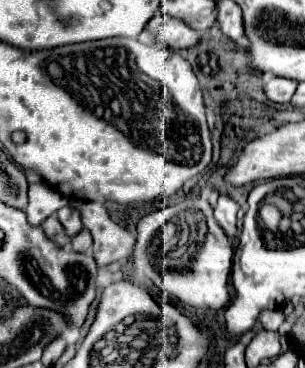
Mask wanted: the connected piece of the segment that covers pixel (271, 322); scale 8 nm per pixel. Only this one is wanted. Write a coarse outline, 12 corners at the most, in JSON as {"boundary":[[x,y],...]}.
{"boundary":[[266,310],[260,316],[264,330],[278,330],[286,314]]}

